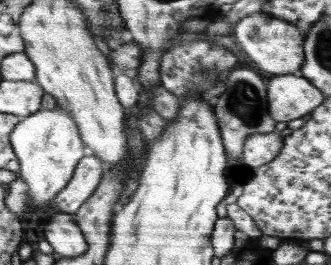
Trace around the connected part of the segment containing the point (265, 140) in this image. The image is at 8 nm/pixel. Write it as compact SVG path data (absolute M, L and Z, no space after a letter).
M274 133L247 136L240 167L251 172L258 166L273 161L279 155L281 147L283 147L283 139Z

